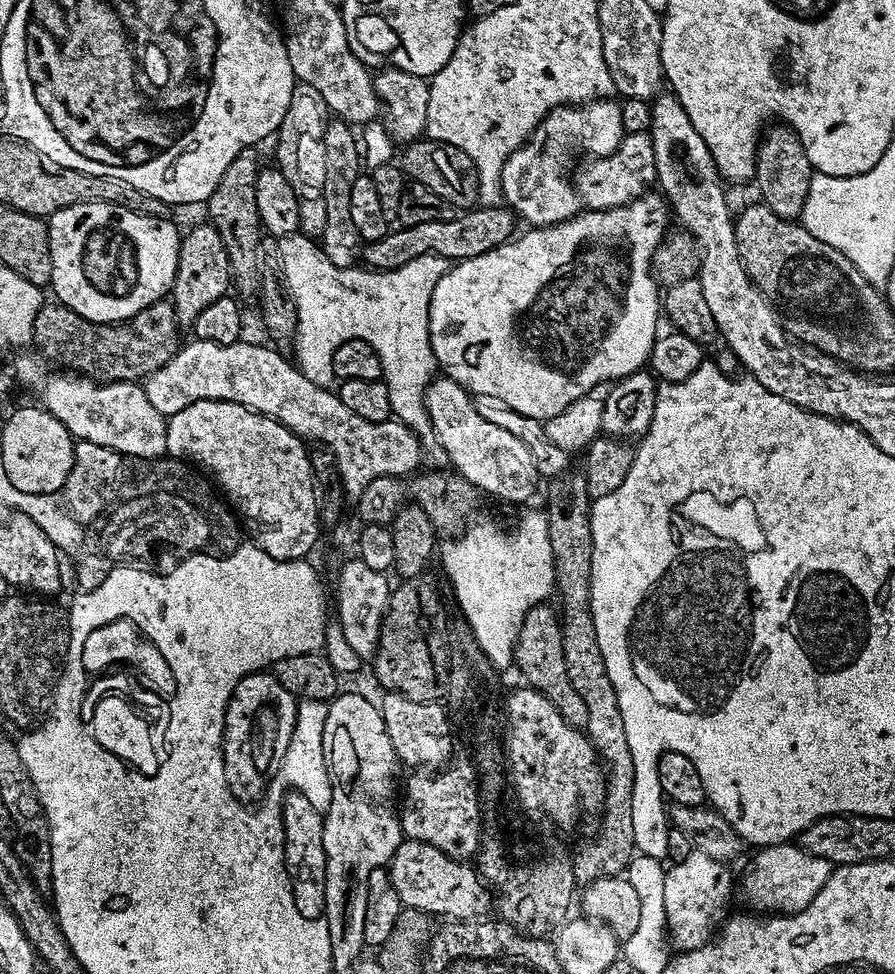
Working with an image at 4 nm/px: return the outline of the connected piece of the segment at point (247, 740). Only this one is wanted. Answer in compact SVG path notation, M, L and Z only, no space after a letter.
M268 670L252 672L234 686L234 694L224 711L224 773L237 800L259 801L268 779L279 770L280 759L287 757L294 734L297 703L290 690Z

